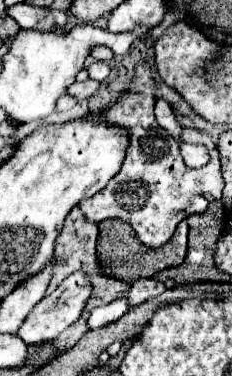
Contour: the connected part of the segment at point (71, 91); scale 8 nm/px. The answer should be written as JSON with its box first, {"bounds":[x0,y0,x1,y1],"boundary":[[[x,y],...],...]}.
{"bounds":[67,79,99,101],"boundary":[[[87,79],[85,83],[73,83],[73,85],[67,89],[67,95],[71,95],[71,97],[75,97],[75,99],[81,101],[81,99],[91,97],[91,95],[97,91],[97,87],[99,87],[97,81]]]}

